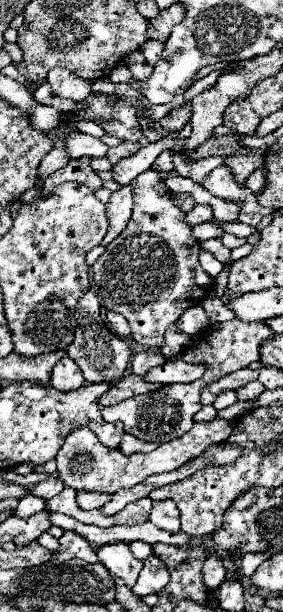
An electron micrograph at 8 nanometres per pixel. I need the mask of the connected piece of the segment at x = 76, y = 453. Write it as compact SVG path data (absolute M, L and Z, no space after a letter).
M213 419L209 423L195 423L191 431L187 431L183 437L177 437L169 443L159 445L151 453L135 453L135 455L123 455L119 449L109 449L101 445L95 437L93 431L81 427L73 433L69 433L63 441L63 447L59 449L55 461L57 461L57 471L59 479L67 485L73 487L75 491L97 491L97 493L117 493L119 489L131 489L133 485L145 481L149 475L155 473L165 473L181 467L185 461L197 457L205 445L213 445L217 441L227 441L227 437L233 431L233 423L225 419Z

